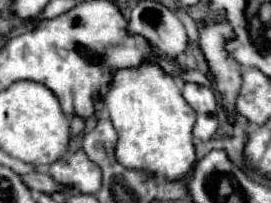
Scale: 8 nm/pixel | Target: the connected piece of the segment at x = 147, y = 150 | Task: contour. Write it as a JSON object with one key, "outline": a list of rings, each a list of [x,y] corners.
{"outline":[[[148,56],[136,68],[120,68],[112,74],[112,82],[104,94],[104,108],[110,114],[110,120],[118,132],[118,146],[116,146],[116,160],[126,168],[140,168],[144,172],[160,174],[168,180],[182,178],[196,162],[194,144],[192,144],[192,126],[196,120],[196,112],[184,100],[180,84],[166,74],[152,56]]]}

